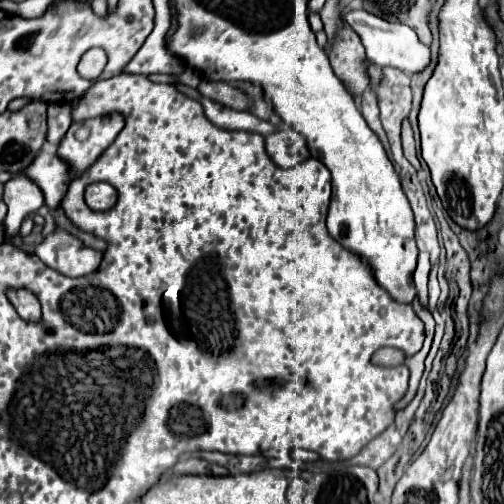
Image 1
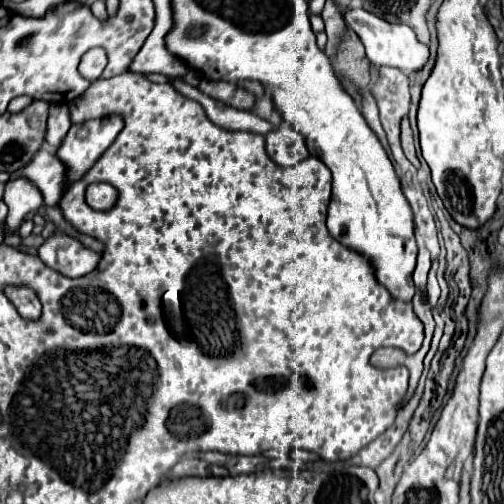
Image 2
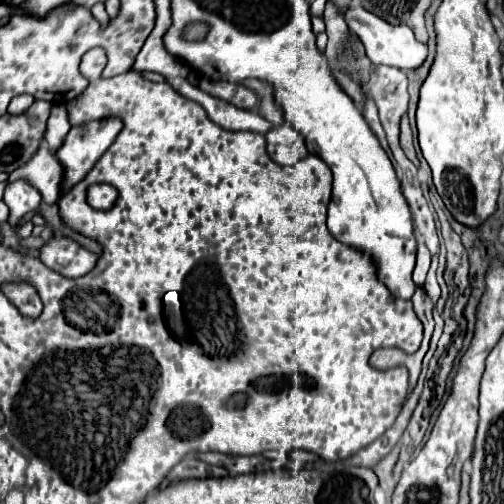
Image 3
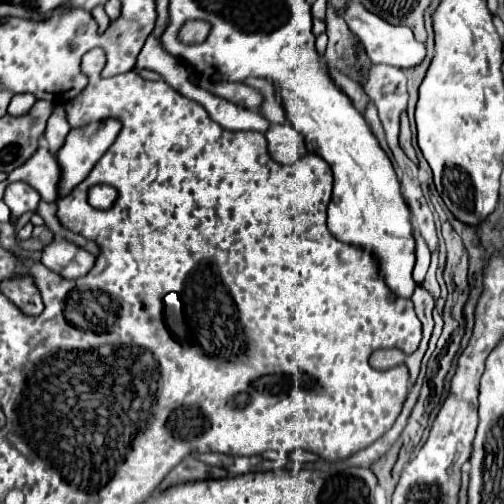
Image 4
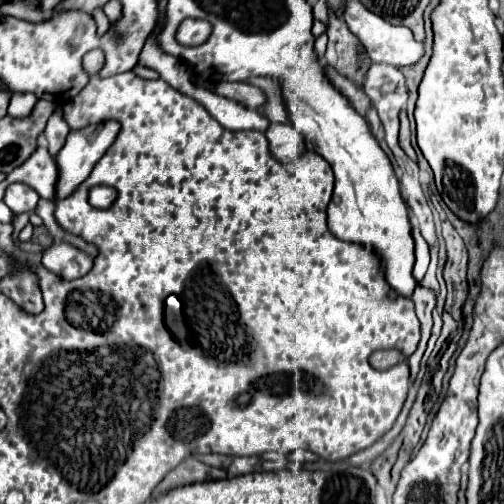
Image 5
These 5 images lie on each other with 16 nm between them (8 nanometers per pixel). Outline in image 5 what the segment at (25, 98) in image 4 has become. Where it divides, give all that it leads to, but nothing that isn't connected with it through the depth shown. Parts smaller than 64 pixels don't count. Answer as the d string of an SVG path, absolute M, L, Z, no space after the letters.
M12 92L8 114L12 118L26 118L32 114L36 102L38 102L38 98L32 92Z

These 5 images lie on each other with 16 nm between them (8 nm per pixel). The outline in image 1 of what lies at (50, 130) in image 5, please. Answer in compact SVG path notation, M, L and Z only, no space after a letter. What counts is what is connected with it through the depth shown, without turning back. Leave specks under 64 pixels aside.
M50 104L48 106L48 134L46 140L58 146L72 124L70 104Z

